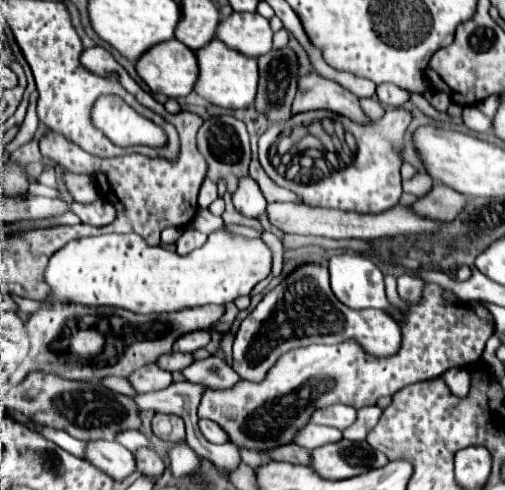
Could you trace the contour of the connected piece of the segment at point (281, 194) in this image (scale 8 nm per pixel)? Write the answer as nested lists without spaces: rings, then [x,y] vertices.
[[[252,159],[252,163],[250,163],[250,177],[260,185],[260,189],[262,189],[262,193],[264,193],[264,197],[266,197],[268,203],[272,203],[272,201],[302,203],[302,199],[298,199],[298,195],[294,195],[292,191],[286,191],[286,189],[278,187],[278,185],[262,171],[258,159]]]

